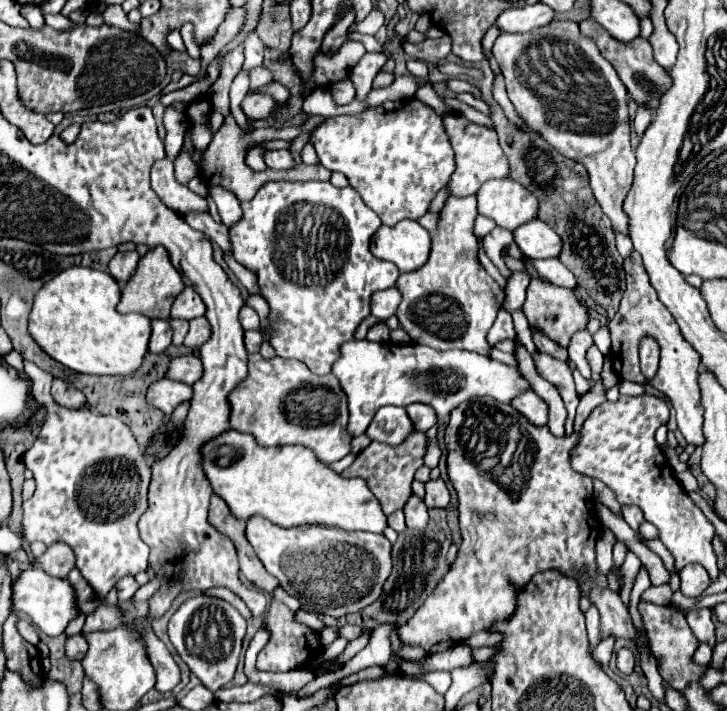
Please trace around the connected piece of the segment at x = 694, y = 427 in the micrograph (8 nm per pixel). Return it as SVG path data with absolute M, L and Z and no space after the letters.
M633 252L625 260L623 266L625 266L625 274L627 274L627 290L623 294L617 314L609 322L613 370L621 380L631 380L631 382L641 384L643 380L641 380L641 370L639 370L637 346L643 336L655 338L661 346L661 364L659 364L657 376L653 380L649 380L649 384L671 400L671 406L677 412L679 430L685 436L685 440L693 446L701 446L701 444L705 444L705 436L701 430L701 426L703 426L701 394L697 392L697 374L699 374L701 360L699 360L697 352L693 352L691 344L681 336L681 330L679 330L677 322L673 320L673 314L659 302L657 294L653 292L653 286L649 284L649 276L643 268L641 256L637 252Z

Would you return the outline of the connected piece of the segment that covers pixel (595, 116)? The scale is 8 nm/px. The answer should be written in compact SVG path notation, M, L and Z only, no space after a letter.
M551 22L549 26L525 32L525 34L501 34L493 44L493 58L499 62L505 76L507 94L523 122L545 136L549 144L563 156L581 162L591 178L593 194L601 210L609 216L613 230L629 236L629 216L625 216L623 202L633 182L635 154L629 144L629 116L627 116L627 88L619 80L615 68L601 56L593 40L581 36L575 22Z

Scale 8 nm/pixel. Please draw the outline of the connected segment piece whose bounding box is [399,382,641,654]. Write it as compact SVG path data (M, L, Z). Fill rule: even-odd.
M601 382L593 384L591 392L581 396L575 434L571 438L557 438L547 426L529 424L511 404L501 404L493 398L465 402L451 412L445 430L449 450L447 470L459 496L463 542L447 576L413 618L399 628L401 642L421 646L427 654L437 654L481 630L491 632L495 622L509 620L515 614L517 596L531 576L549 568L557 568L567 576L587 572L593 578L591 602L601 614L601 638L613 636L633 644L641 638L619 594L595 588L595 542L601 526L591 508L593 478L575 472L569 462L569 452L577 444L581 424L603 400L605 390ZM511 436L517 436L513 454L509 450L513 446L509 442ZM495 442L501 446L499 454L491 452ZM501 454L507 454L507 468Z

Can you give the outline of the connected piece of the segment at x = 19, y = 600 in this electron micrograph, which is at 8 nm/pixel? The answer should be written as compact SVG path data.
M39 566L23 570L13 580L11 602L15 614L27 614L27 618L31 618L33 624L39 626L47 636L59 636L65 626L79 614L77 606L73 604L73 588L69 588L69 582L47 576Z

